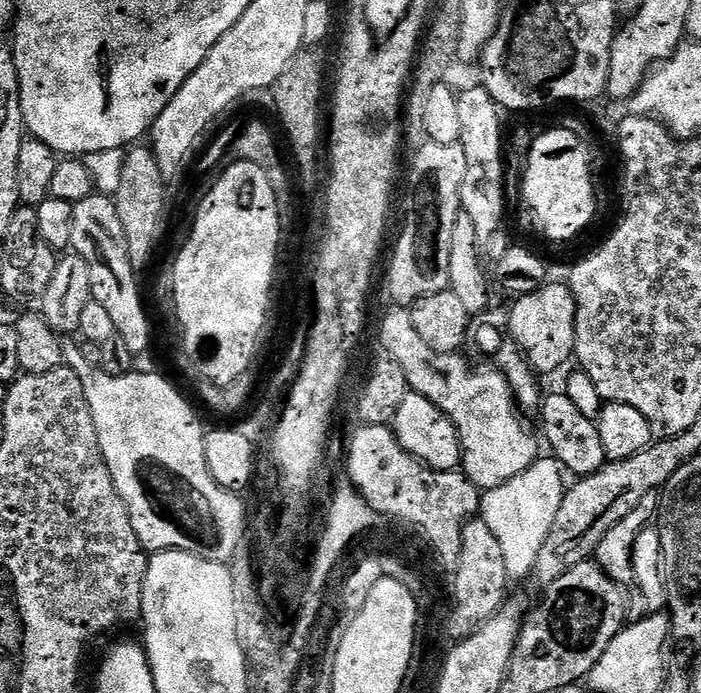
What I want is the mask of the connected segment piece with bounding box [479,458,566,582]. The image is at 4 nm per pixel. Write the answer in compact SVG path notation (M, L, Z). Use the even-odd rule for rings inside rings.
M555 458L544 459L536 459L527 470L518 474L518 478L510 478L510 482L502 486L489 488L480 497L479 515L502 546L508 579L512 582L533 575L538 554L550 534L550 526L554 526L554 518L558 518L558 506L562 506L566 491L566 476L560 461Z

